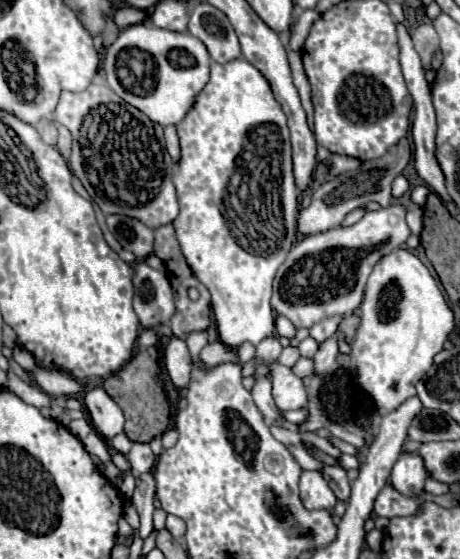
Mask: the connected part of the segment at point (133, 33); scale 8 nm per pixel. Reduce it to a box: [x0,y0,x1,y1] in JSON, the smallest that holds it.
[103,24,209,128]

